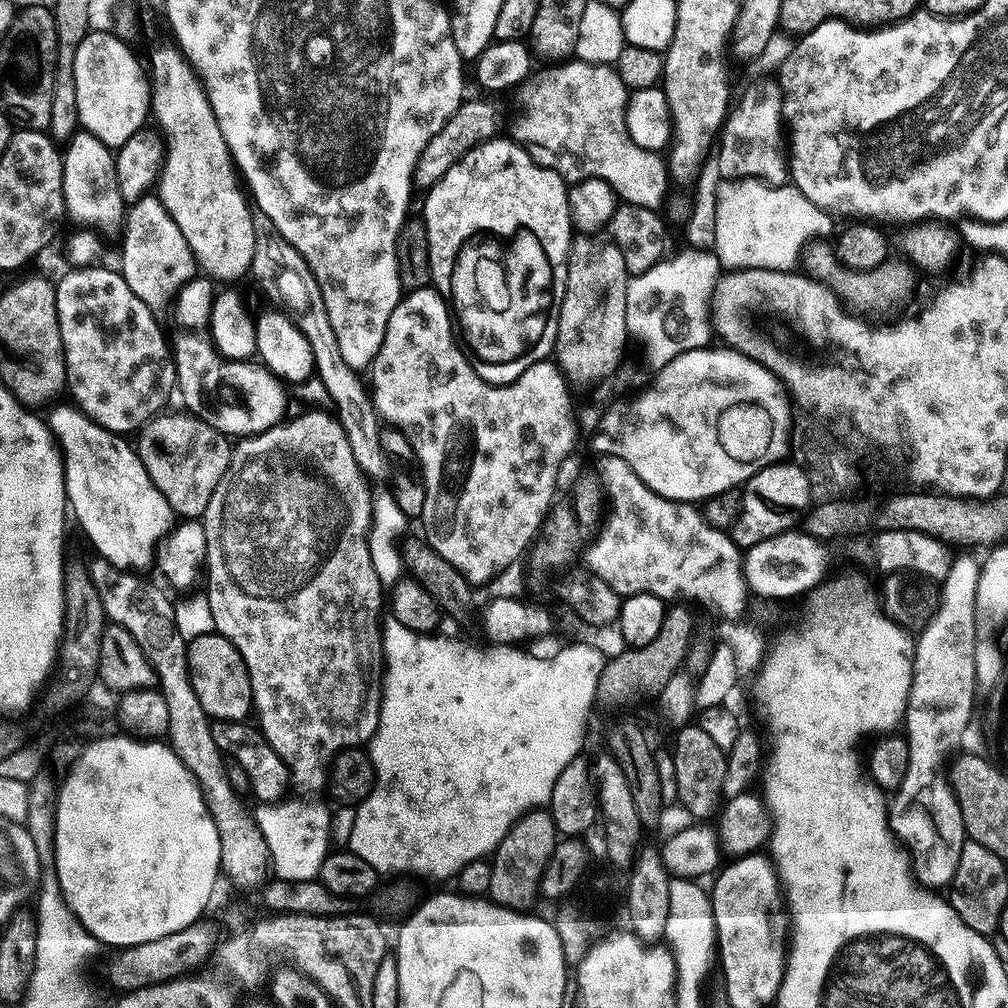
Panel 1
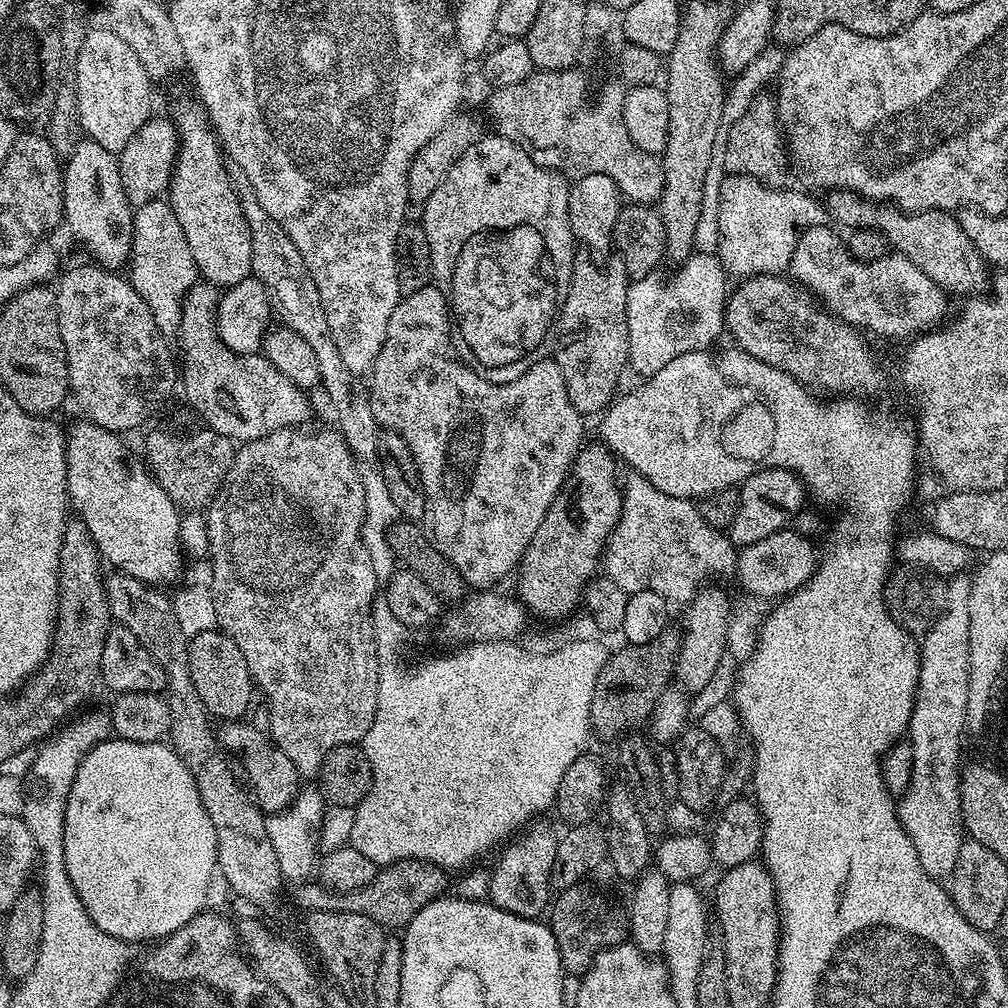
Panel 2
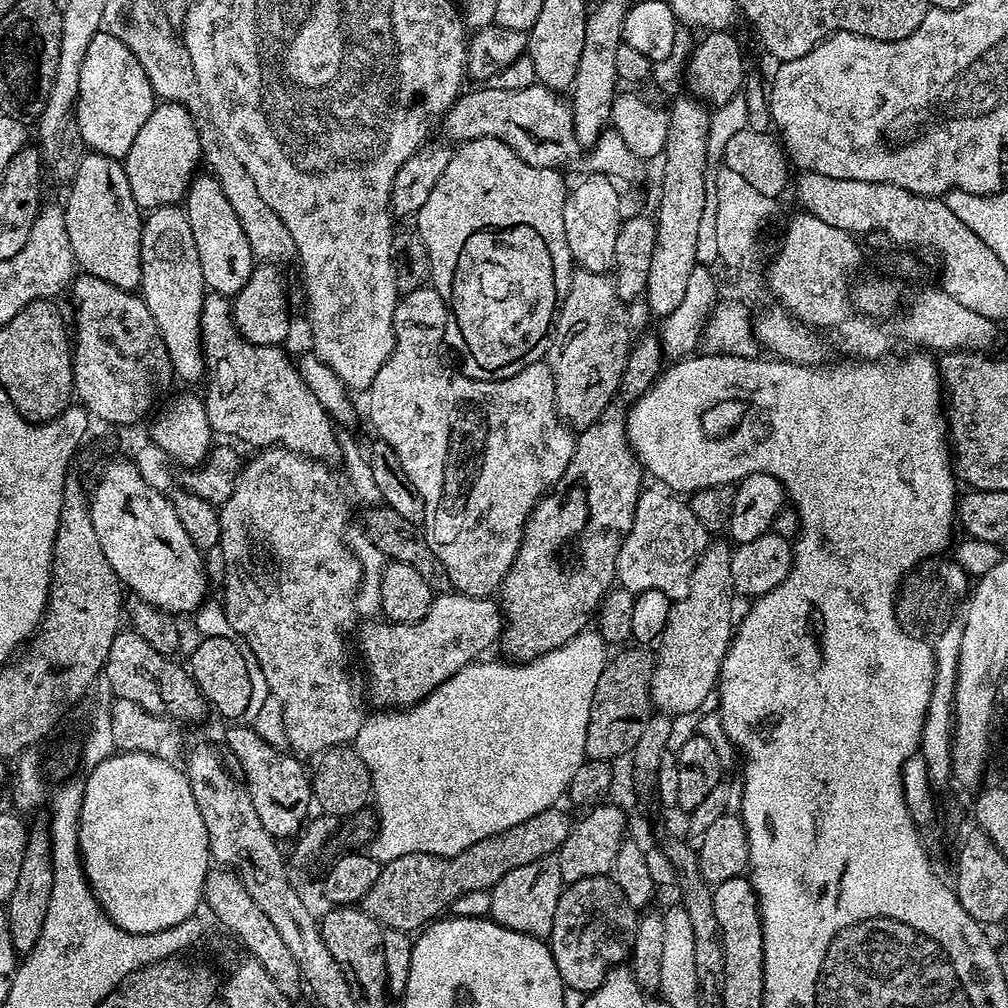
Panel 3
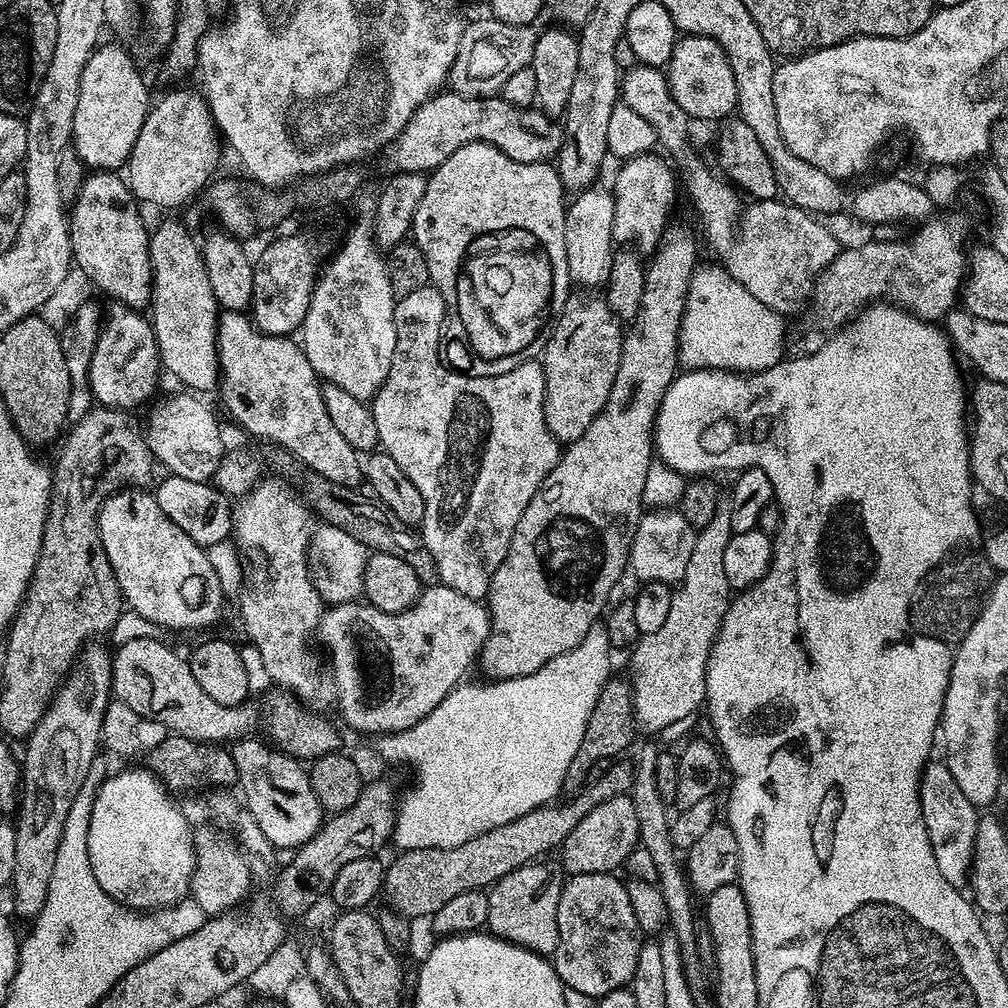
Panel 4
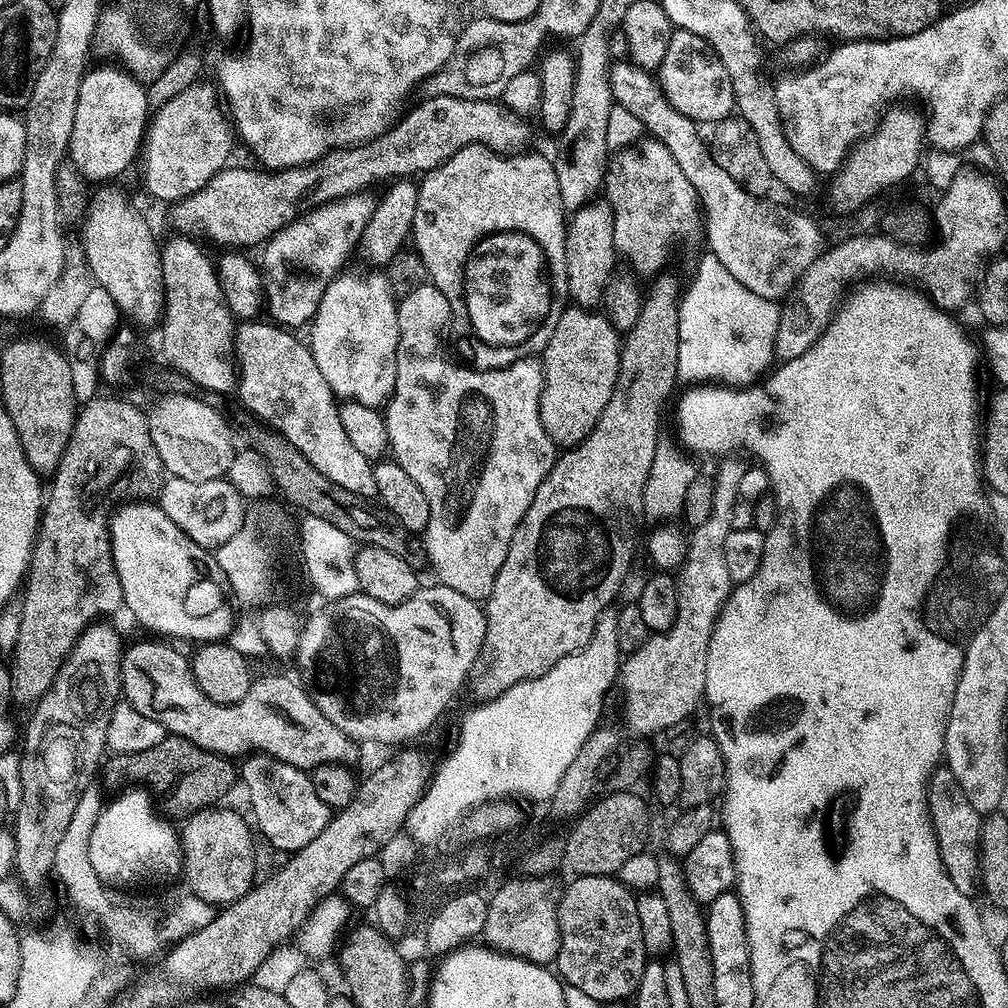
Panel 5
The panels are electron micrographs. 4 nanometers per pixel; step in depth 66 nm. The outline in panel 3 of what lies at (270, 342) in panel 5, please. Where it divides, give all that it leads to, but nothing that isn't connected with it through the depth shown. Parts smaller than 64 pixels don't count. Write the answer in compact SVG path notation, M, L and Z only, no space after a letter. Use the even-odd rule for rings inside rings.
M217 292L205 293L202 314L200 315L200 338L204 358L210 358L209 366L214 368L220 380L220 364L238 364L234 370L232 380L240 382L240 386L258 388L266 382L270 382L268 394L270 394L270 406L268 406L268 422L260 426L260 432L254 432L254 446L263 450L269 446L289 448L292 452L301 452L304 456L313 456L316 460L325 462L339 461L341 459L340 446L336 441L334 421L328 415L328 411L321 406L318 398L306 386L306 382L300 376L299 367L283 351L283 347L271 344L251 344L236 331L232 323L231 301L229 297L218 295ZM268 366L276 372L280 384L282 384L282 400L278 404L278 410L272 418L274 406L272 406L272 372L268 372Z

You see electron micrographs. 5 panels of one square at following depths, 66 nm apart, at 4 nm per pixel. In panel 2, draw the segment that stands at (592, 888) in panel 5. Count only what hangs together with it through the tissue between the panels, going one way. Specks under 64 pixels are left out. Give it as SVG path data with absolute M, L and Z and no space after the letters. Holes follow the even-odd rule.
M581 882L563 889L551 905L550 927L560 955L560 967L568 974L587 972L592 959L629 939L628 918L623 907L615 908L600 892L595 892L588 882ZM556 904L556 905L555 905ZM577 972L577 973L576 973Z

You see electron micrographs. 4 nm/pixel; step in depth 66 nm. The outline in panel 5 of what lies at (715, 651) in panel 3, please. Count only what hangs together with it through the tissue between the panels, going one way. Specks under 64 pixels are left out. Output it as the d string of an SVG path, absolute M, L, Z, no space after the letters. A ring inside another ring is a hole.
M724 458L720 465L716 468L716 476L711 477L711 482L714 490L713 505L710 506L710 516L706 518L706 522L702 522L702 526L691 529L690 535L687 537L686 547L684 550L683 563L680 564L678 571L675 573L676 589L678 590L678 614L674 618L674 626L670 626L670 630L663 634L649 635L648 640L640 647L636 652L627 653L623 657L620 671L618 673L618 688L620 686L620 692L624 695L624 720L633 728L636 734L650 734L648 732L660 732L663 728L672 728L675 724L680 724L696 707L701 707L704 699L704 670L706 668L706 650L708 649L708 642L710 640L710 634L714 628L714 622L716 621L716 615L720 612L721 606L727 602L728 594L732 591L734 585L730 578L730 573L726 571L726 562L722 559L722 545L726 542L726 534L730 534L733 530L732 527L732 510L734 508L734 502L738 496L738 482L742 478L744 469L746 467L745 461L740 460L726 460L730 458Z

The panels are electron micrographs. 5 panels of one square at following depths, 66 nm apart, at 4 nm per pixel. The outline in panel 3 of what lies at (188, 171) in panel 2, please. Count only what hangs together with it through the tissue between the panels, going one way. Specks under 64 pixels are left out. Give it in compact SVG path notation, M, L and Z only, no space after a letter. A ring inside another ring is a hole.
M197 175L193 179L186 193L186 211L190 230L194 230L194 246L198 246L198 262L202 262L205 289L208 292L235 298L250 278L254 257L250 242L243 233L242 224L215 176Z

